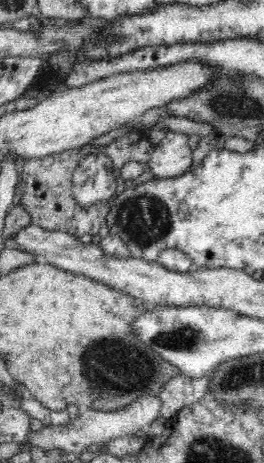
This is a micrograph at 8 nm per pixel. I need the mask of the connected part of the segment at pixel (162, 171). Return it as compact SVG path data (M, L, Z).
M168 131L161 143L153 148L147 167L155 178L176 178L187 172L191 157L188 134Z

